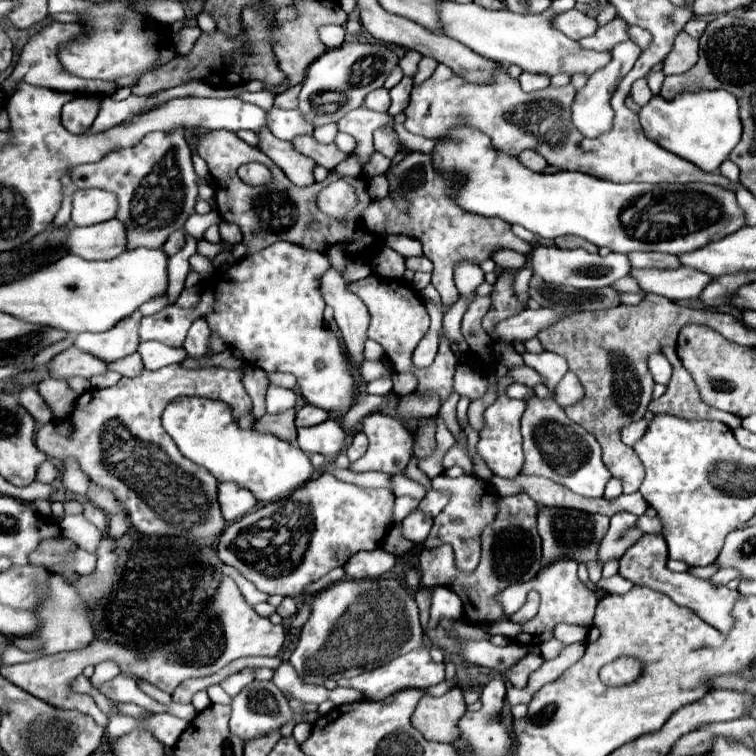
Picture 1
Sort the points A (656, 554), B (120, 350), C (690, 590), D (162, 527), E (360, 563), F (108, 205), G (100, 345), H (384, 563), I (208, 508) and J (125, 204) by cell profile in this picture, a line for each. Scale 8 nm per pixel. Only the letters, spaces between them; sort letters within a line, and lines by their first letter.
A C
B G
D I
E H
F
J

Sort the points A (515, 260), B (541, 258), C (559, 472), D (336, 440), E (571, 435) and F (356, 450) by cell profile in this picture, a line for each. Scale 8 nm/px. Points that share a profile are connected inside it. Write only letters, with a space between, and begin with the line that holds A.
A
B
C E
D
F

